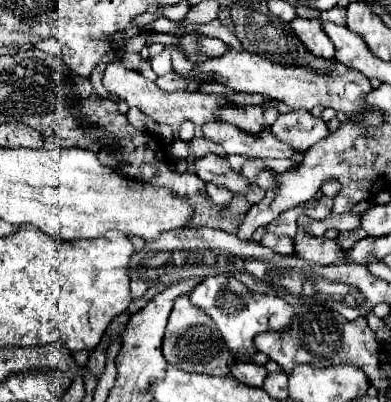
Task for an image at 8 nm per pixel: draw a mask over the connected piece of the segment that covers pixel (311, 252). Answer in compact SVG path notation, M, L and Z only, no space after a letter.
M299 230L295 236L295 254L311 264L329 266L329 264L345 262L347 250L343 250L335 240L313 238L303 230Z

